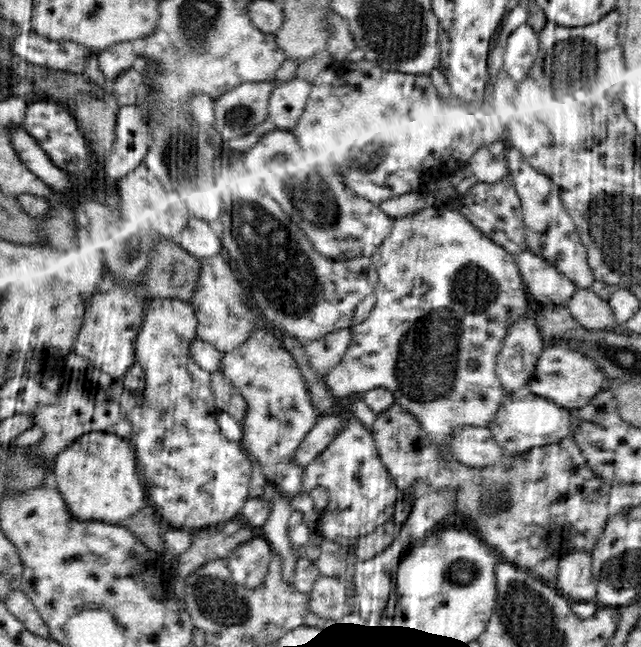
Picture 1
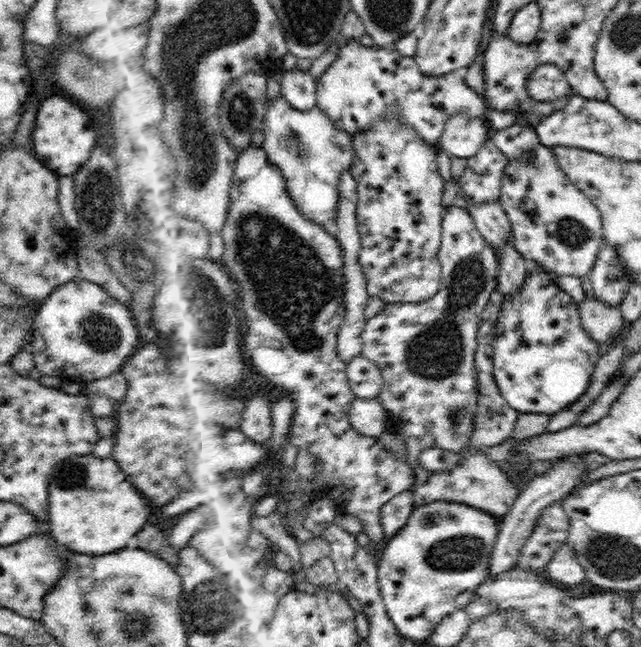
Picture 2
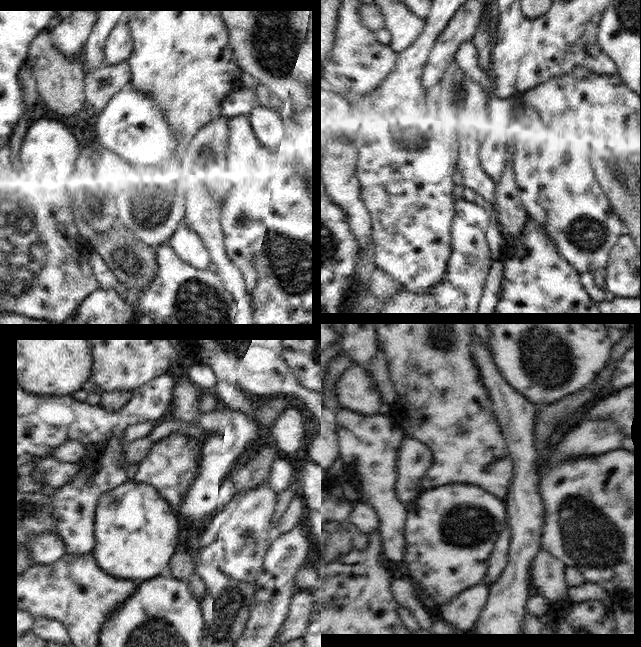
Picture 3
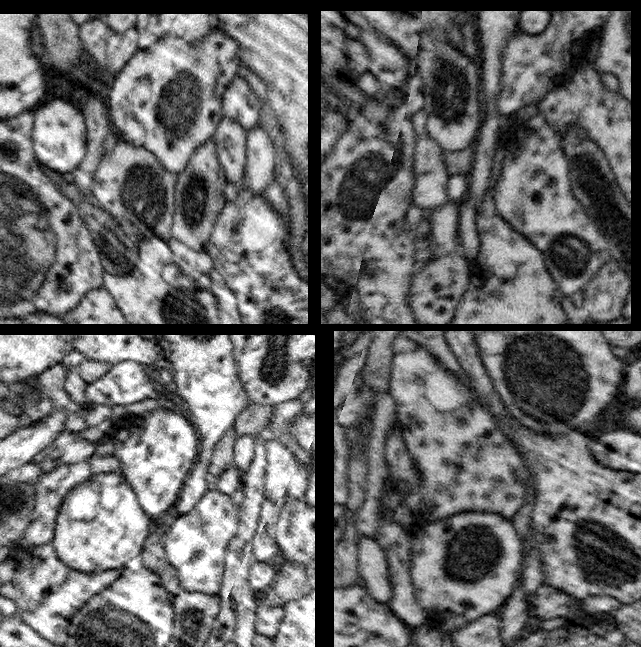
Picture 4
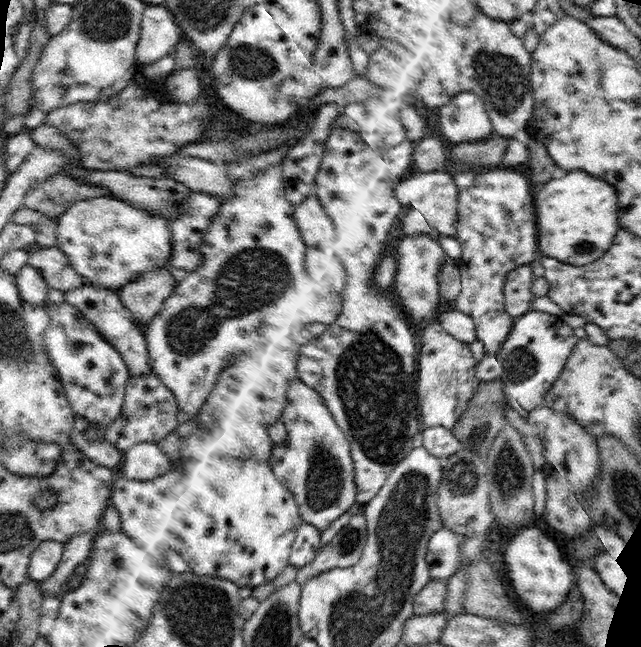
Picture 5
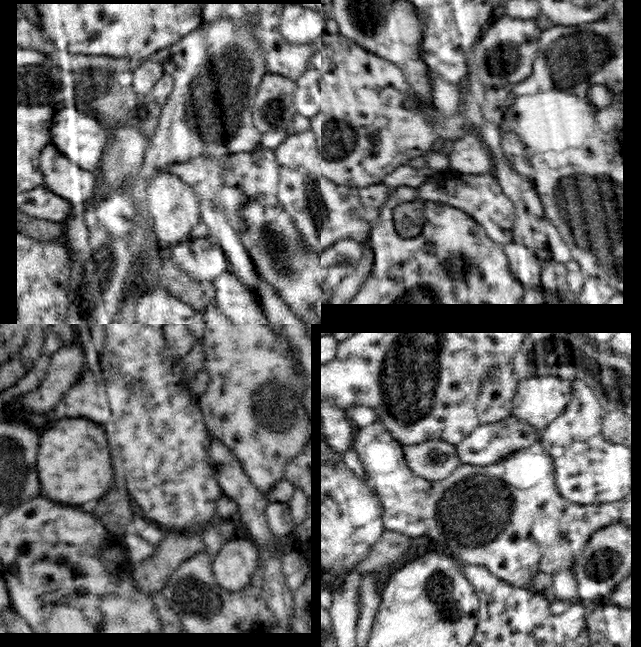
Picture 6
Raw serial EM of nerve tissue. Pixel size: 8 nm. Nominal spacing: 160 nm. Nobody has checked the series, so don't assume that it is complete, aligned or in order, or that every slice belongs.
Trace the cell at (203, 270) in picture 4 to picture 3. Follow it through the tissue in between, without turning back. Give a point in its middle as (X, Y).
(187, 245)

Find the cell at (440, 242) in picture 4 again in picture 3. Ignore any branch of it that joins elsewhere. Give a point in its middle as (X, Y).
(444, 404)

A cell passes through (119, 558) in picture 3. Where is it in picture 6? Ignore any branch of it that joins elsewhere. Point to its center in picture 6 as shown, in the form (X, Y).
(74, 464)

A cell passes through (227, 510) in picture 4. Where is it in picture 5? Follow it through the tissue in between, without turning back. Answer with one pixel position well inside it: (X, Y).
(465, 117)

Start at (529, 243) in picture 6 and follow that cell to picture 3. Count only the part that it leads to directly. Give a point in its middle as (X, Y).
(552, 169)

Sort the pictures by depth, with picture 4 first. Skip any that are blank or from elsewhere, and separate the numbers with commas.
4, 3, 2, 5, 1, 6

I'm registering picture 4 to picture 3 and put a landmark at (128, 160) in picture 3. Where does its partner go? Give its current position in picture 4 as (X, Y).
(134, 154)

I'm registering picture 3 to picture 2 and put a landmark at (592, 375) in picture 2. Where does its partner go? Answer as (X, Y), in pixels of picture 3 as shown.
(603, 355)

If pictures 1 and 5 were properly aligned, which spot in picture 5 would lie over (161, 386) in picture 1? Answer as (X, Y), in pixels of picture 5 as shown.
(500, 295)

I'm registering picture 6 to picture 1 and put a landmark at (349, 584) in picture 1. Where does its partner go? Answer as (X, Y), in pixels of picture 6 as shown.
(340, 602)

